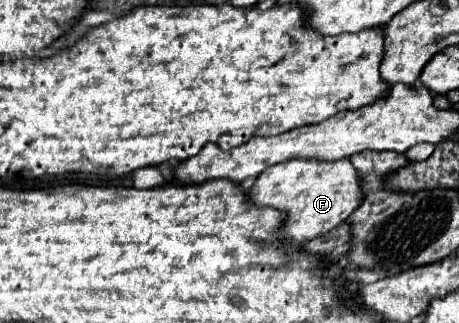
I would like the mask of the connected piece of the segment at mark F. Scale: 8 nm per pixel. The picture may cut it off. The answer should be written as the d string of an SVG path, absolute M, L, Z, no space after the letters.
M289 159L267 167L249 189L251 201L261 207L275 207L287 213L281 229L285 241L307 243L339 223L343 223L363 201L361 177L349 159L319 161L319 159Z

